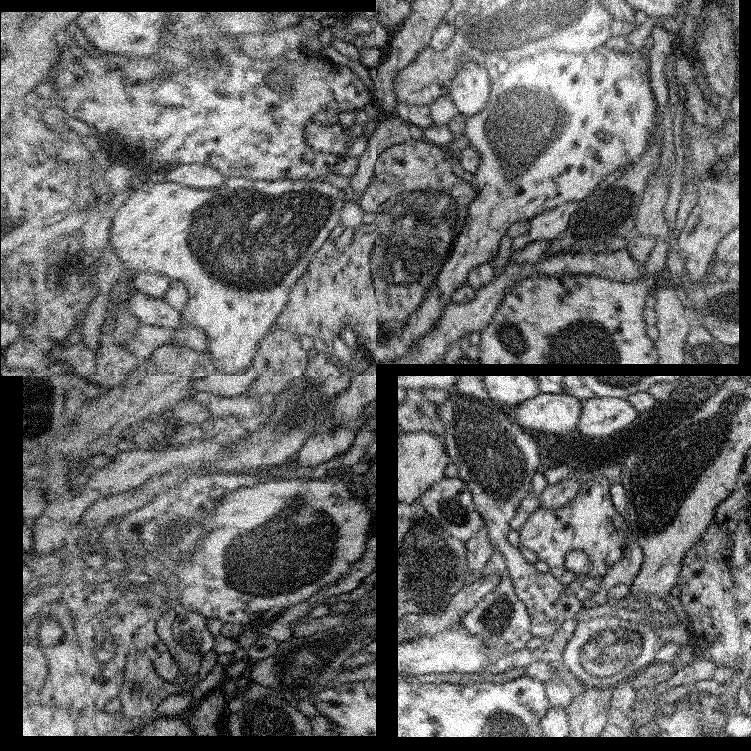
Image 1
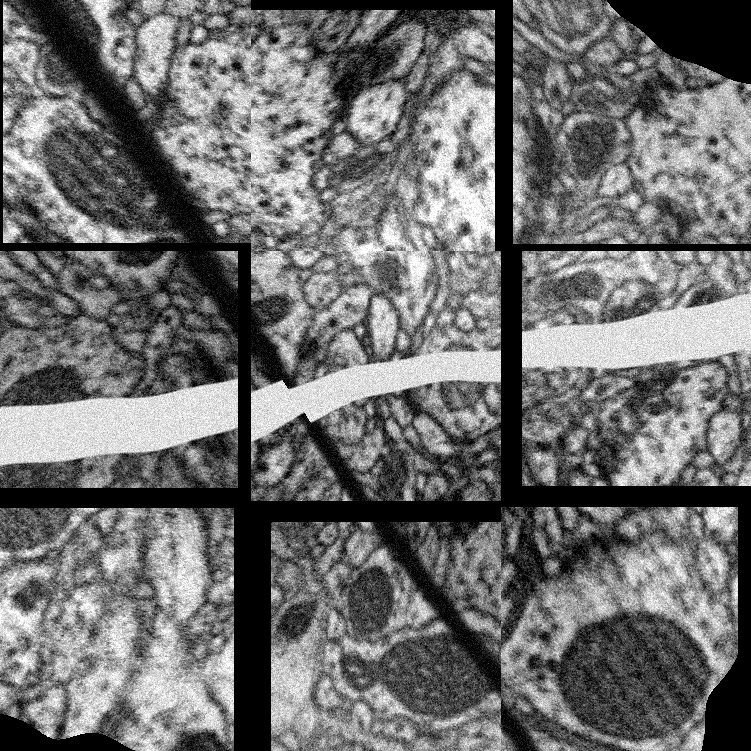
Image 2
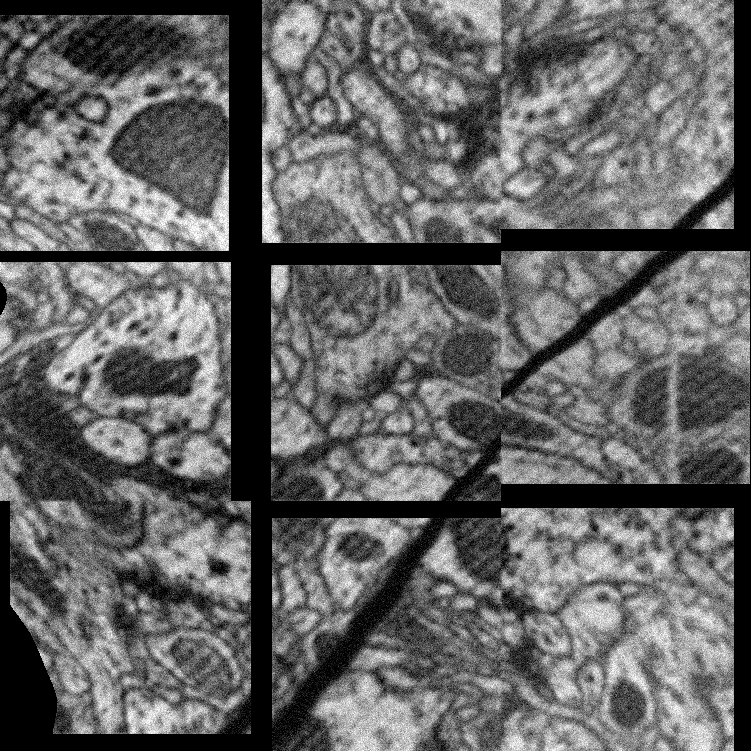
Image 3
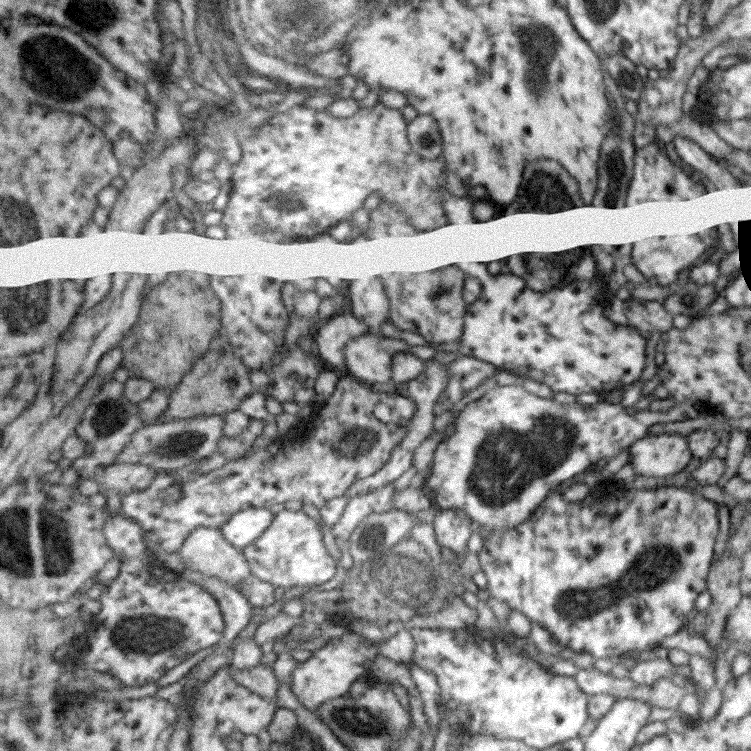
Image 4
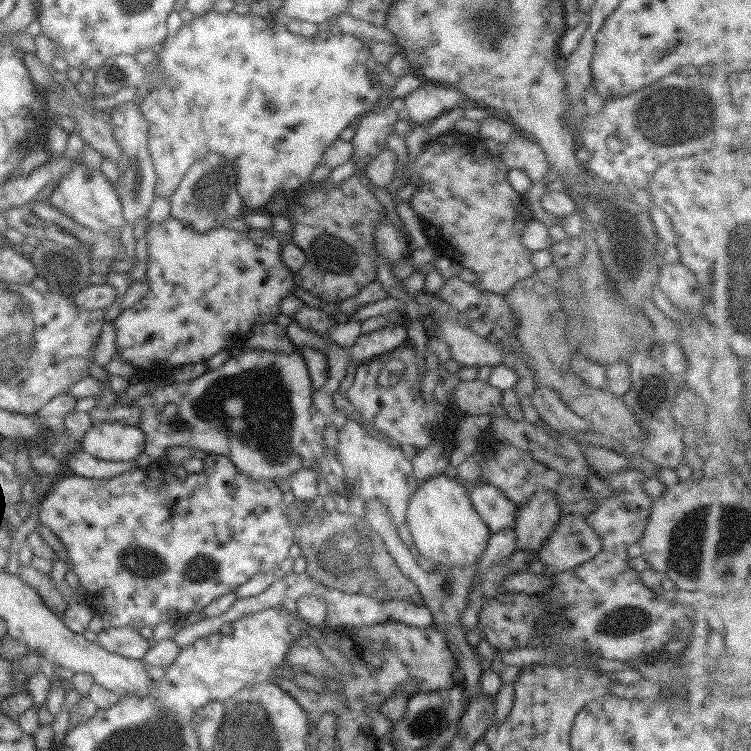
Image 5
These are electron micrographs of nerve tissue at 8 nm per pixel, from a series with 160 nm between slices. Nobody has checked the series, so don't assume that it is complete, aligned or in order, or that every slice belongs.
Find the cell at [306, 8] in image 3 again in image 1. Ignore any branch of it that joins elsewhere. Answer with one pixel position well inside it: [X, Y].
[470, 92]

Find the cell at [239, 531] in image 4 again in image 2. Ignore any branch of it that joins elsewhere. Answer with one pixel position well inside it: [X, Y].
[273, 465]

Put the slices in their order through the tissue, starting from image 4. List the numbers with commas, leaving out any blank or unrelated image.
4, 5, 2, 3, 1

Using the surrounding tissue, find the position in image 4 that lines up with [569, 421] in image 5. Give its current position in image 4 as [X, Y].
[182, 438]

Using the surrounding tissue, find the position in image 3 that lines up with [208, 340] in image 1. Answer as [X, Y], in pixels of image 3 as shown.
[531, 335]

